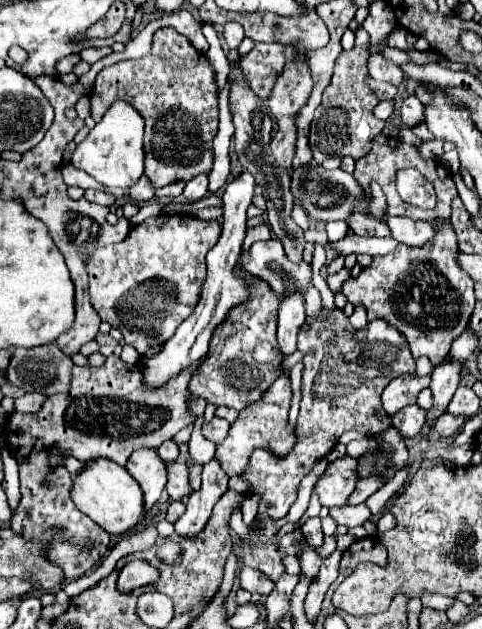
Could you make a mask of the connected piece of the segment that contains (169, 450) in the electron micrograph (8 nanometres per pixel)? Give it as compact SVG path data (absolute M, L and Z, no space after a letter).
M165 441L165 443L157 449L157 453L159 453L159 457L161 457L163 461L173 461L173 459L179 457L179 447L177 447L173 441Z

